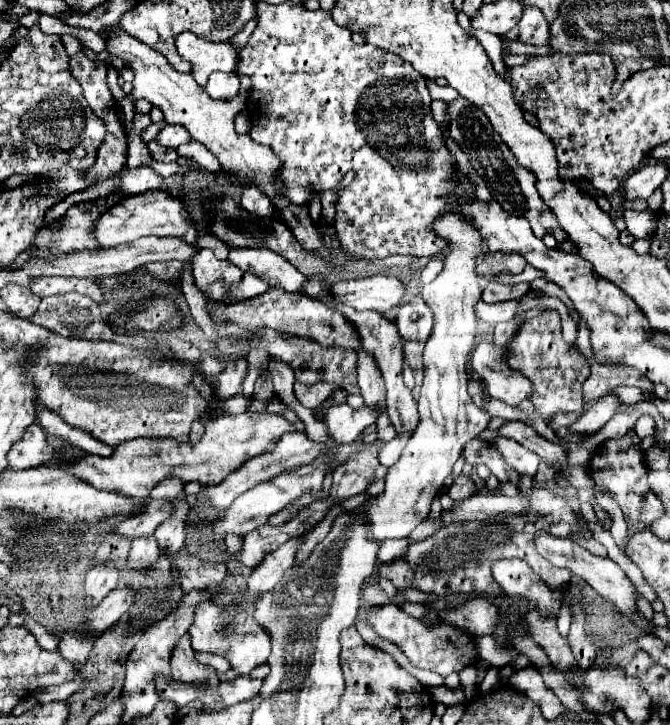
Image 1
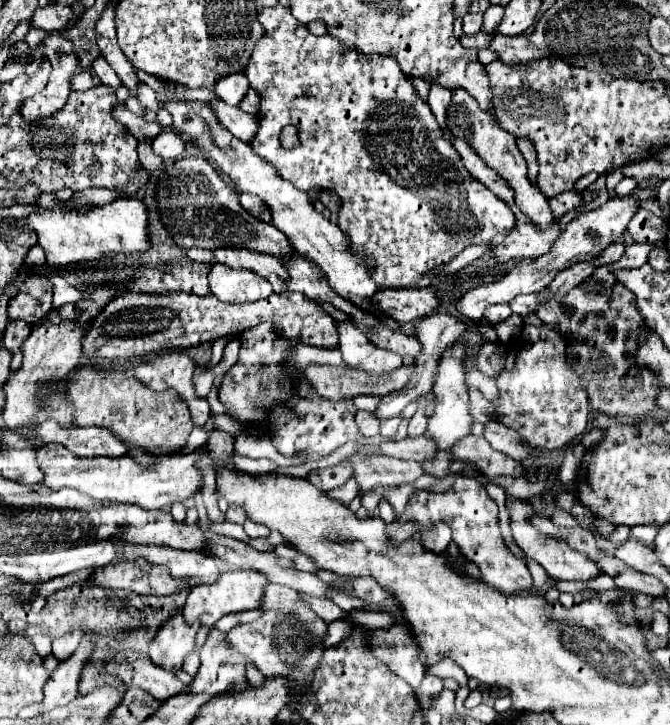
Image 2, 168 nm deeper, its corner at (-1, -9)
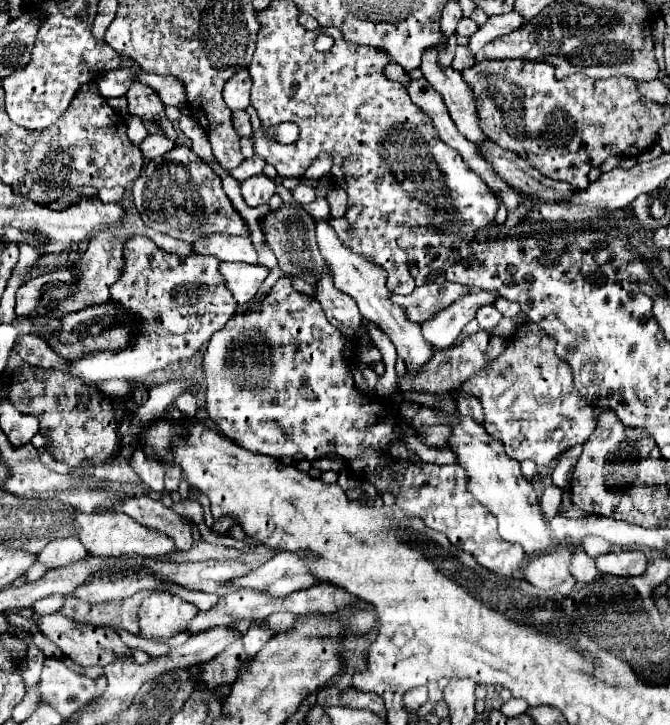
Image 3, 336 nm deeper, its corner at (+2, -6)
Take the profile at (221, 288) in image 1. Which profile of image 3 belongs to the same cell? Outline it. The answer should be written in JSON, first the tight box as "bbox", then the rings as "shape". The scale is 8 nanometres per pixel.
{"bbox":[221,262,269,304],"shape":[[[223,262],[221,274],[225,278],[225,284],[233,292],[239,304],[247,304],[257,294],[259,286],[269,274],[267,266],[259,264],[237,264],[237,262]]]}

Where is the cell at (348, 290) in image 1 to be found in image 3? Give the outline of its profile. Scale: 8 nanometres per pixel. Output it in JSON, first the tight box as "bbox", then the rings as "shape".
{"bbox":[391,282,469,322],"shape":[[[445,282],[445,284],[429,284],[415,288],[407,296],[391,296],[393,302],[405,308],[409,320],[413,322],[427,322],[431,320],[439,310],[451,306],[457,298],[469,294],[469,286]]]}

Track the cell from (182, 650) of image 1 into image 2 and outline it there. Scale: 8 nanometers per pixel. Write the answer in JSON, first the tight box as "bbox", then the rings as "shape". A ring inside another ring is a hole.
{"bbox":[148,615,200,673],"shape":[[[180,615],[170,619],[160,627],[156,639],[150,643],[148,649],[150,659],[158,667],[176,673],[184,665],[184,655],[194,651],[194,639],[198,629],[200,629],[198,623],[188,625]],[[178,657],[180,657],[180,667],[178,667]]]}

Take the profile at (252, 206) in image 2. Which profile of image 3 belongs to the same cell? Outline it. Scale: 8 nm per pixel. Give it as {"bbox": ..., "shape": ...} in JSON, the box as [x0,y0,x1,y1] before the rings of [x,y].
{"bbox":[241,174,275,206],"shape":[[[257,174],[257,176],[241,182],[241,192],[243,192],[243,200],[249,206],[269,204],[271,196],[275,194],[275,182],[265,174]]]}

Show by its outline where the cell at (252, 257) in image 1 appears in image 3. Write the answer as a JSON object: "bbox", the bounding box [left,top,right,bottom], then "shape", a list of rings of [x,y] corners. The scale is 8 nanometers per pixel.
{"bbox":[193,234,257,264],"shape":[[[209,234],[201,236],[193,244],[193,252],[209,254],[223,262],[249,262],[257,264],[257,252],[247,236],[227,236],[227,234]]]}

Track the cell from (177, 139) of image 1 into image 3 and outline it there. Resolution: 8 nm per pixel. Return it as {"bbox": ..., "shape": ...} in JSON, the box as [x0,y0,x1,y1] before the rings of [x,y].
{"bbox":[139,132,175,160],"shape":[[[153,132],[139,144],[139,150],[145,158],[151,160],[151,158],[157,158],[157,156],[169,152],[173,146],[175,146],[175,142],[169,140],[163,132]]]}

